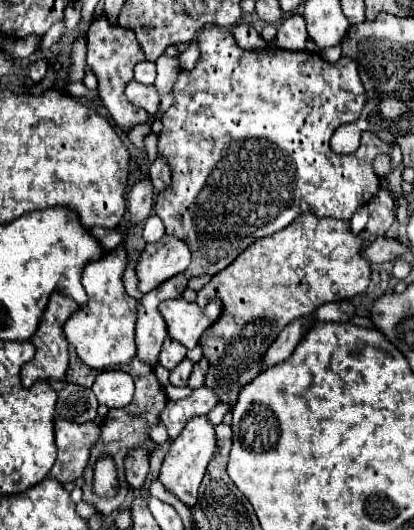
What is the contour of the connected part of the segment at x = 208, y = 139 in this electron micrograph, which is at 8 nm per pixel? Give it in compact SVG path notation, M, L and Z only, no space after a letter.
M206 26L198 38L196 38L196 44L200 48L200 58L194 66L194 70L186 72L182 70L178 74L178 82L172 90L174 94L174 104L164 112L162 116L162 134L158 136L158 152L162 156L166 156L170 168L172 168L172 186L170 190L164 190L162 194L156 196L156 214L162 218L164 226L166 226L166 232L180 238L180 240L186 240L188 242L188 248L192 250L192 264L188 266L186 272L170 278L168 282L162 282L158 288L154 288L152 292L148 292L140 302L138 302L138 322L136 322L136 346L138 346L138 360L154 366L158 362L158 354L160 354L160 346L164 342L164 338L168 336L166 332L166 322L158 310L158 304L164 302L164 300L170 300L170 298L182 298L182 292L186 290L186 284L190 278L194 276L200 276L200 274L218 274L220 270L224 270L226 266L230 266L234 262L234 258L246 250L254 240L258 238L264 238L264 236L270 236L282 228L286 228L300 212L312 212L316 216L332 216L332 218L342 218L342 220L350 220L352 214L368 204L374 194L380 190L380 178L376 176L374 168L372 168L372 160L374 156L378 156L380 152L388 152L390 146L380 140L376 134L372 132L362 132L362 142L360 142L360 148L352 154L336 154L330 150L330 136L332 132L342 126L342 124L352 124L360 118L360 112L362 112L362 106L366 104L366 92L364 92L364 86L360 82L360 74L358 74L358 66L352 58L340 58L336 64L330 64L326 62L322 56L314 54L314 52L288 52L288 50L280 50L280 48L266 48L266 50L242 50L236 42L234 42L234 36L228 28L218 28L218 26Z

